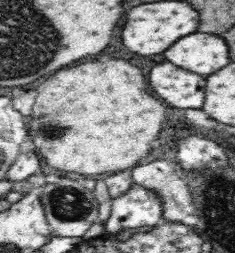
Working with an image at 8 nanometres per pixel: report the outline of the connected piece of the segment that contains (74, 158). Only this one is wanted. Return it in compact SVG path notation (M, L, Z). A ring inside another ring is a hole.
M110 59L110 61L88 61L88 63L80 63L80 65L74 65L74 67L68 67L68 69L60 69L56 71L54 75L50 75L46 81L38 83L38 97L36 97L34 107L32 107L32 123L30 130L30 137L32 143L35 146L35 151L38 157L44 157L46 163L50 167L55 167L62 171L72 171L76 173L81 180L85 177L96 177L100 173L116 173L116 171L130 170L132 167L138 165L140 159L144 159L151 151L150 143L158 137L160 129L162 129L162 119L164 119L164 105L154 99L150 93L148 93L148 83L146 83L146 77L144 73L130 65L128 61L124 59Z

